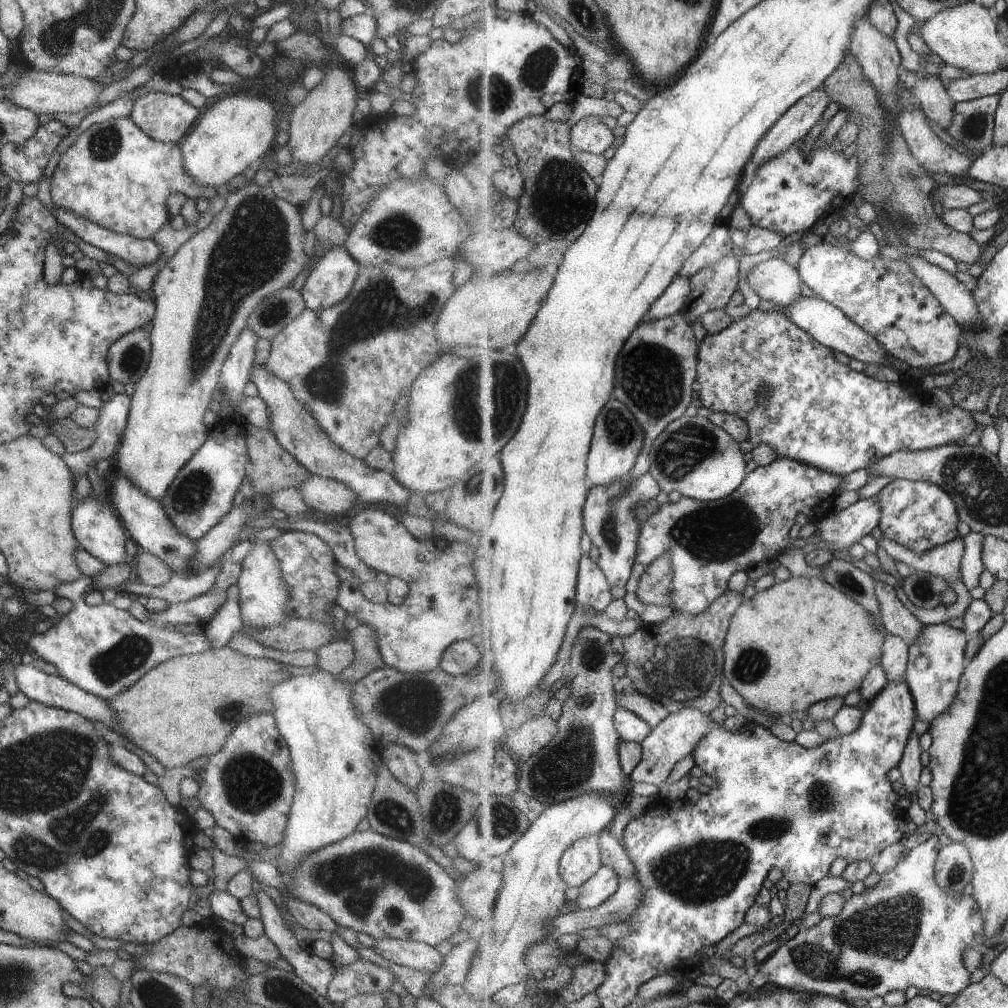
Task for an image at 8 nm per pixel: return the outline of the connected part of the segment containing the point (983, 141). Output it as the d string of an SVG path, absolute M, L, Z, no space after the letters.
M995 95L957 103L954 110L954 119L951 128L948 130L949 134L969 150L985 151L989 149L994 141L995 113L1001 100L1001 95Z

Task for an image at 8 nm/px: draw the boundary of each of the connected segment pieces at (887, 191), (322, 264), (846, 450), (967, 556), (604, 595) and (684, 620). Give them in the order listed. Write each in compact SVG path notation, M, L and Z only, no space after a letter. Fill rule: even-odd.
M851 52L845 55L840 67L823 84L824 91L830 96L830 100L838 105L839 110L844 109L848 113L848 122L860 127L856 138L856 152L860 162L860 181L856 192L857 200L870 202L875 207L877 217L873 222L879 223L883 216L886 226L898 233L905 246L913 251L937 250L956 262L966 262L969 266L979 260L984 249L969 233L961 233L949 226L940 216L932 213L932 192L938 185L931 173L917 160L910 149L904 134L900 131L900 121L890 119L888 110L883 107L881 93L875 85L866 77L864 68Z
M333 246L322 257L316 259L316 263L304 280L300 293L306 308L316 311L340 303L351 292L351 287L358 271L359 264L347 254L343 246Z
M753 309L748 316L741 317L738 321L732 322L729 327L719 331L716 334L707 334L701 341L701 350L699 353L699 366L698 366L698 382L701 384L701 390L699 390L699 396L696 399L701 401L701 404L711 410L712 412L722 412L725 414L736 414L741 418L748 421L750 426L750 438L749 442L753 446L767 442L772 444L778 452L779 457L787 457L799 459L802 463L809 463L810 465L819 467L821 470L831 471L835 474L851 474L859 468L870 468L876 460L889 456L890 454L897 453L900 450L907 449L912 451L922 451L932 449L941 445L954 444L955 440L971 434L977 426L977 422L973 420L973 416L969 414L968 410L961 407L954 406L952 410L946 410L939 404L933 406L931 402L920 402L914 399L914 394L907 392L901 388L901 384L885 381L879 381L871 376L867 376L865 373L856 372L851 366L841 364L835 356L833 356L833 349L825 346L818 340L814 339L812 334L809 334L806 330L803 330L800 326L797 326L789 316L787 311L773 310L769 312L763 312L759 309ZM765 389L766 401L762 403L759 401L760 392Z
M972 532L965 538L966 549L962 560L962 579L969 590L980 586L980 576L986 571L982 550L984 535Z
M584 554L578 576L577 604L590 606L599 613L613 602L611 585L607 576L598 564L595 564L589 555Z
M727 589L723 596L719 597L703 614L694 617L677 612L671 619L662 621L658 625L643 623L631 636L623 637L626 642L623 662L628 668L627 677L632 681L628 688L633 691L637 689L641 694L657 699L667 706L671 713L687 707L695 707L706 713L713 712L717 706L723 704L719 688L724 683L725 677L723 671L726 661L726 654L723 652L725 636L730 632L732 619L742 604L741 593Z

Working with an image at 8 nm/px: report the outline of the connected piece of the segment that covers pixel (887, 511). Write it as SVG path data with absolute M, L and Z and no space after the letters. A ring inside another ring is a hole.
M893 479L876 496L882 506L880 528L887 539L911 547L919 554L947 544L960 536L960 514L954 498L942 486L927 481Z

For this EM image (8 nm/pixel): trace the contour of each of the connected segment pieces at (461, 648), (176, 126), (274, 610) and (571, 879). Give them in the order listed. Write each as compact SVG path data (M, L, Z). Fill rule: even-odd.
M456 640L443 650L438 667L451 676L461 676L473 670L483 658L483 650L479 650L475 640Z
M151 91L135 99L128 117L149 138L178 144L200 115L180 96Z
M270 541L251 543L245 557L240 561L240 573L236 583L242 626L247 625L254 629L262 629L289 619L284 612L288 588L282 581L279 561L270 547Z
M599 834L575 842L563 854L560 870L569 887L580 887L594 877L603 864Z

